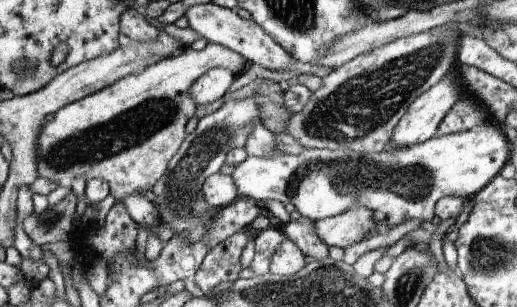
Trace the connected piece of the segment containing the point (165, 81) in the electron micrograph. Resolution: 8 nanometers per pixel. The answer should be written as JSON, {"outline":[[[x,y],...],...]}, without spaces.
{"outline":[[[208,43],[202,50],[193,50],[190,46],[182,48],[178,56],[169,56],[152,64],[140,72],[120,78],[120,80],[60,108],[54,118],[45,121],[40,146],[36,150],[36,177],[41,176],[61,186],[70,187],[76,176],[102,178],[109,182],[109,194],[117,201],[124,200],[130,194],[145,196],[166,174],[171,158],[179,151],[186,136],[186,122],[196,112],[196,101],[192,100],[191,88],[196,80],[210,68],[228,68],[239,76],[247,59],[238,52],[220,43]]]}

